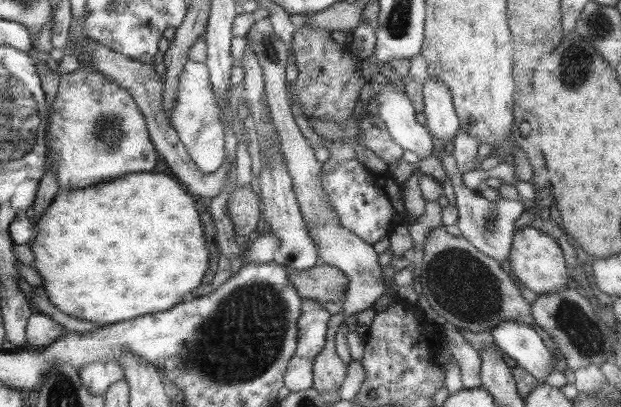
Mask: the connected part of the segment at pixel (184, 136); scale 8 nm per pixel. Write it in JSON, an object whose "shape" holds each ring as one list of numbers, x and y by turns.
{"shape":[[188,60,185,63,178,81,176,103,175,108,168,112,168,117,192,161,202,173,218,171,225,158,225,129,220,121,221,109,213,93,209,66,205,62]]}

